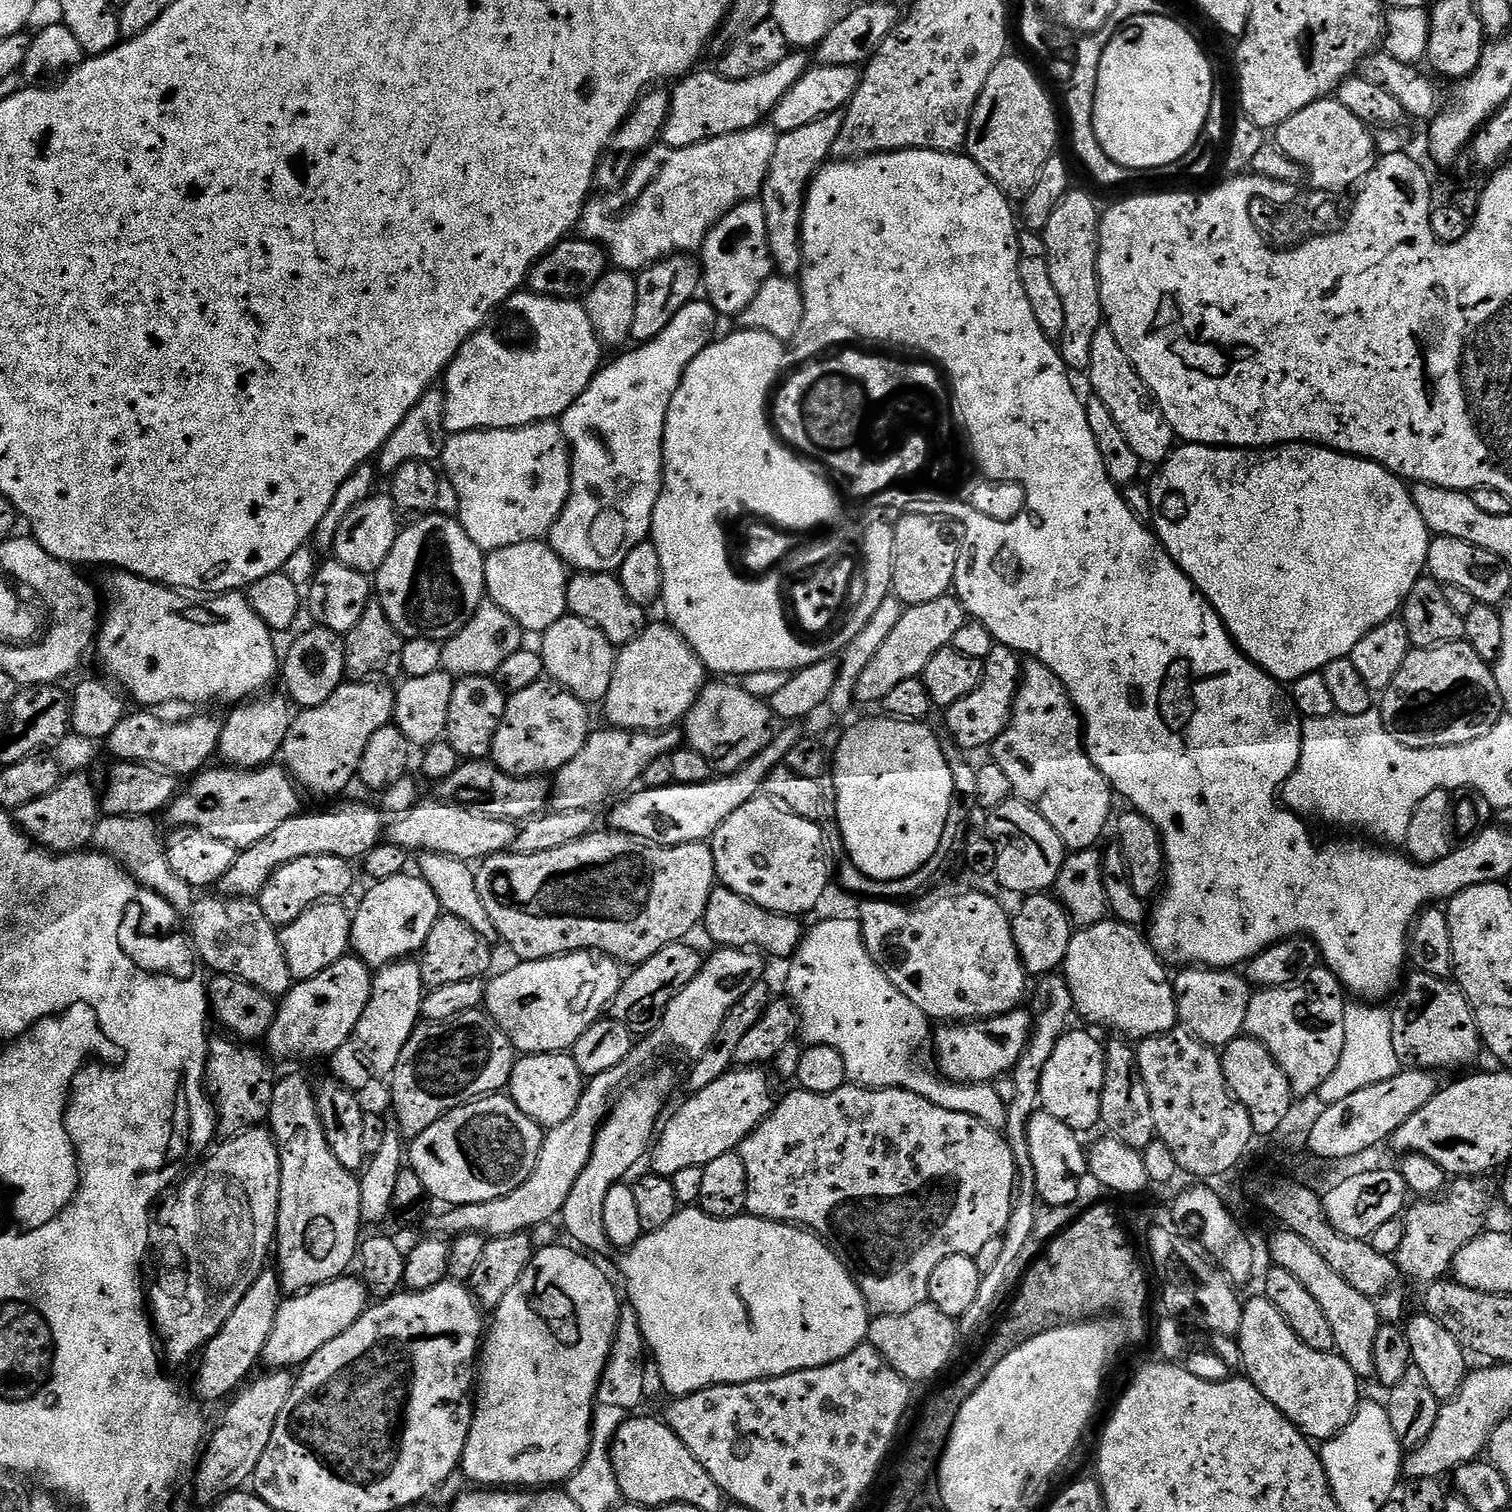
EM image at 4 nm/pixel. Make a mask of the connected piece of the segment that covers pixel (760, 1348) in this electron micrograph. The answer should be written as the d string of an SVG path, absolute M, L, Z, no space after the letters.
M684 1206L661 1229L645 1232L640 1241L621 1256L624 1257L620 1260L620 1272L624 1275L623 1291L626 1293L627 1303L638 1314L644 1343L658 1362L664 1392L669 1397L688 1396L691 1392L700 1392L703 1388L714 1387L715 1384L745 1384L755 1380L768 1380L771 1376L785 1376L807 1368L821 1368L830 1362L844 1360L846 1354L850 1354L868 1339L868 1304L862 1298L854 1278L819 1236L795 1224L763 1220L747 1214L719 1220L700 1211L699 1207Z

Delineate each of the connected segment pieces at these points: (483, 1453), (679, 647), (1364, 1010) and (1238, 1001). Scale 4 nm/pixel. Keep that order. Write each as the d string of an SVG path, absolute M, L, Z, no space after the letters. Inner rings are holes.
M567 1247L539 1249L487 1325L478 1353L472 1425L462 1461L462 1476L464 1472L466 1479L476 1483L473 1485L511 1486L516 1490L560 1486L587 1456L596 1391L614 1342L622 1296L618 1288L616 1293L611 1278L594 1261L587 1260L592 1258Z
M667 622L649 623L634 638L634 642L619 649L614 666L614 678L610 678L610 690L602 701L604 716L613 728L626 728L633 732L662 732L665 728L675 728L683 721L696 696L706 683L704 663L696 657L696 652L680 637L680 633Z
M1352 1002L1346 1010L1346 1042L1342 1042L1342 1058L1334 1066L1334 1074L1322 1082L1318 1097L1324 1104L1342 1102L1366 1086L1378 1086L1386 1078L1394 1078L1402 1070L1398 1054L1394 1054L1392 1037L1392 1013L1384 1006L1372 1002ZM1356 1003L1356 1004L1355 1004Z
M1184 966L1175 973L1172 989L1176 995L1176 1019L1194 1038L1209 1048L1222 1050L1244 1032L1246 1010L1254 991L1239 971L1207 966Z

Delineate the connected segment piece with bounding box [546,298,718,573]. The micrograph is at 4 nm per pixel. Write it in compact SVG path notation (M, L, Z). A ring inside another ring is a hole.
M697 298L692 300L686 306L682 306L682 310L678 310L678 314L674 314L674 318L670 318L670 326L666 326L666 330L662 330L662 334L658 334L658 338L643 341L639 346L636 346L633 352L628 352L625 356L620 356L617 360L610 361L609 364L607 361L600 371L593 376L590 386L586 386L586 390L579 398L564 411L564 415L559 421L559 426L564 431L568 450L572 453L570 494L566 498L566 506L562 510L562 514L554 522L552 531L548 533L546 540L547 543L552 545L552 549L559 554L561 560L564 561L569 569L582 572L615 573L622 566L622 562L626 562L626 554L630 554L630 550L634 550L634 546L643 544L649 539L652 531L654 506L658 502L660 491L662 490L662 482L664 481L664 427L666 426L666 414L670 410L670 402L682 382L688 364L694 362L694 358L698 358L698 354L702 354L702 350L713 343L714 337L717 335L717 333L715 334L716 320L718 321L718 313L708 303L707 299Z

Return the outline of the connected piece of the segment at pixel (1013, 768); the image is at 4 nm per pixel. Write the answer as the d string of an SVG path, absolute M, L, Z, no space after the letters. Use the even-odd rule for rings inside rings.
M1028 658L1023 661L1020 673L1020 688L1016 691L1012 706L1012 717L1004 733L990 745L991 759L1000 767L1006 778L1010 778L1010 786L1015 799L1026 802L1054 826L1058 838L1065 849L1081 852L1099 845L1100 835L1104 827L1109 827L1114 793L1108 785L1108 779L1094 766L1084 746L1082 735L1082 717L1068 696L1066 686L1042 662Z

